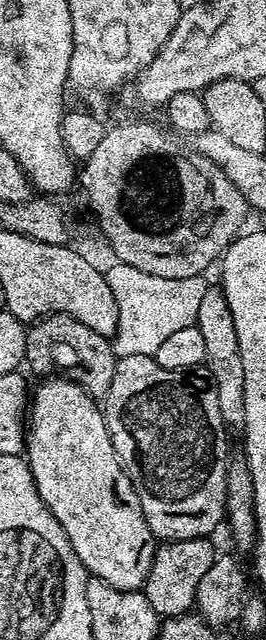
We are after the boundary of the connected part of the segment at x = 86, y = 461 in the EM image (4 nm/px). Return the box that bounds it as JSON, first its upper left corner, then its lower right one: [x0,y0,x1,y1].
[26,378,158,592]

